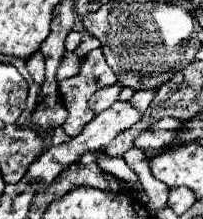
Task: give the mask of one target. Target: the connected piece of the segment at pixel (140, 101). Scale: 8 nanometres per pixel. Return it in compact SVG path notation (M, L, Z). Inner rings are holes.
M149 89L149 91L135 91L135 95L129 101L131 101L131 107L135 107L139 113L145 113L145 109L153 101L153 97L155 97L153 89Z

